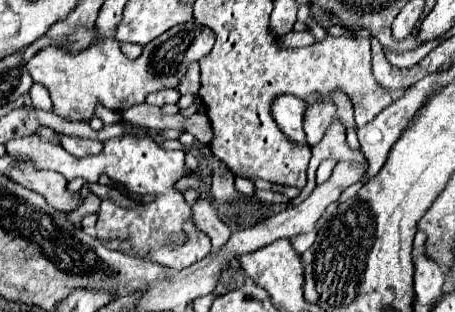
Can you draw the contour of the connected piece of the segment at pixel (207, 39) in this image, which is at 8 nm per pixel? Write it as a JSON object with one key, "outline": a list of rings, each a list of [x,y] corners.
{"outline":[[[189,20],[143,46],[143,54],[137,60],[129,60],[119,50],[117,40],[101,38],[77,54],[65,50],[61,52],[53,46],[43,48],[27,62],[27,70],[31,72],[33,82],[45,84],[53,100],[53,112],[59,118],[69,122],[89,122],[97,104],[103,104],[115,112],[123,112],[133,104],[145,102],[149,92],[157,92],[159,88],[177,88],[187,66],[209,54],[213,44],[215,34],[195,20]]]}

